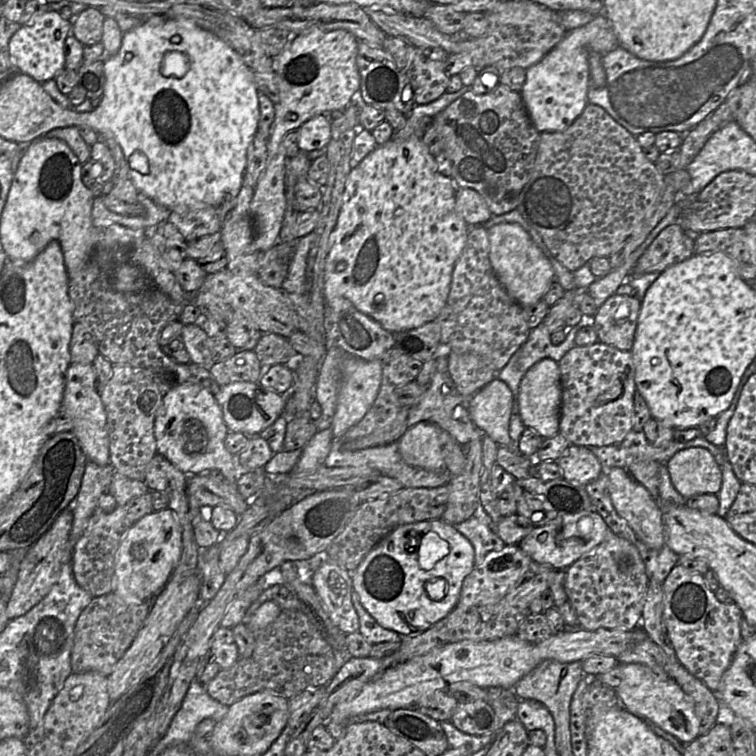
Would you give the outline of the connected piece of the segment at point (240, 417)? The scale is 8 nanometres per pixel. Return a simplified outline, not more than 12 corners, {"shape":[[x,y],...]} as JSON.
{"shape":[[234,382],[214,397],[229,431],[258,436],[286,396],[258,382]]}

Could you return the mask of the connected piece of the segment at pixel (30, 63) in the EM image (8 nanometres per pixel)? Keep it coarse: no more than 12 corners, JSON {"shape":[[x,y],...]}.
{"shape":[[48,9],[23,24],[8,52],[40,84],[64,69],[72,21]]}

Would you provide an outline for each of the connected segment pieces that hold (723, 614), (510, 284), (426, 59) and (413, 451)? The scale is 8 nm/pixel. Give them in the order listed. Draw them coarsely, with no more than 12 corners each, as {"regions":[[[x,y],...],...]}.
{"regions":[[[675,565],[664,618],[678,661],[717,693],[742,611]],[[517,223],[487,229],[489,259],[509,296],[528,307],[555,279]],[[412,48],[406,69],[416,104],[446,92],[448,54]],[[420,422],[398,440],[411,466],[446,470],[443,448],[451,435]]]}

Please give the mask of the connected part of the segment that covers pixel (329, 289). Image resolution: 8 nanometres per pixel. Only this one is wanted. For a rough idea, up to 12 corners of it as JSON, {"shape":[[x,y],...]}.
{"shape":[[419,136],[347,179],[324,269],[392,332],[435,320],[469,231]]}

